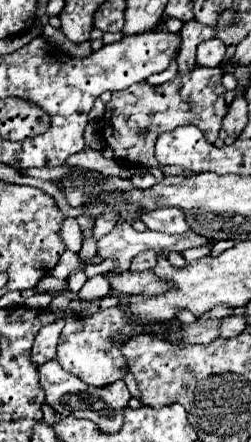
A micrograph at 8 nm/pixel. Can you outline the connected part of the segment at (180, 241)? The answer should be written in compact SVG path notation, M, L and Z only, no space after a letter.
M118 222L114 230L98 240L98 254L104 258L116 258L118 268L124 272L130 268L132 258L142 250L170 250L170 252L184 252L188 248L198 248L204 244L212 244L192 230L184 234L164 234L164 232L136 232L130 222Z

